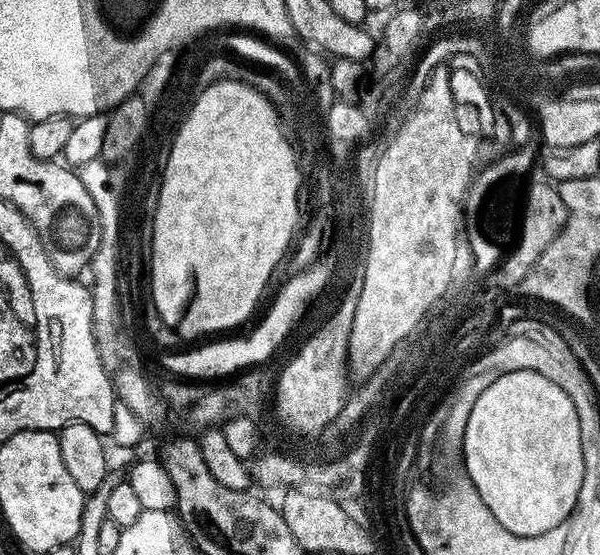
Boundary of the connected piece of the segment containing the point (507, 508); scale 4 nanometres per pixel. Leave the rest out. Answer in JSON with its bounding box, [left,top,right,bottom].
[462,368,584,534]

